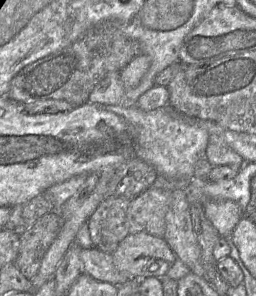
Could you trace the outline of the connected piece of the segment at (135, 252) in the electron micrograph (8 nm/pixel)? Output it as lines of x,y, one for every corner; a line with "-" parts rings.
146,232
128,234
113,252
115,267
129,279
164,276
176,256
163,238

